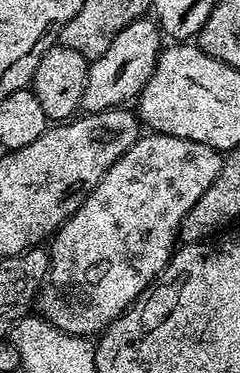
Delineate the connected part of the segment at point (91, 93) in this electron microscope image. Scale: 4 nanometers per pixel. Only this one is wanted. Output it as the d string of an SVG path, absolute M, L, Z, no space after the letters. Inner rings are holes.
M152 17L137 18L123 32L111 40L111 48L103 56L92 59L87 72L87 88L83 88L81 110L86 114L98 114L104 110L115 110L132 103L140 94L151 72L155 72L157 58L163 49L160 26Z

